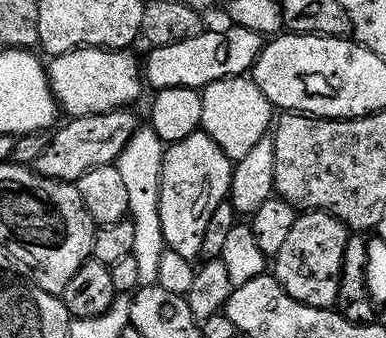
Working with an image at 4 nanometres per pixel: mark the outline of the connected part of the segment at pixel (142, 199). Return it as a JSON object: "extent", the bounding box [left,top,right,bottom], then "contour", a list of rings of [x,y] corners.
{"extent":[115,125,167,287],"contour":[[[141,125],[131,137],[131,141],[127,141],[127,149],[123,149],[115,164],[127,189],[129,218],[135,225],[135,249],[132,255],[135,261],[139,261],[141,287],[158,286],[159,265],[167,250],[163,237],[163,221],[159,217],[159,189],[166,150],[167,144],[159,137],[159,133],[155,133],[152,126]]]}

